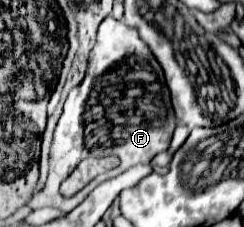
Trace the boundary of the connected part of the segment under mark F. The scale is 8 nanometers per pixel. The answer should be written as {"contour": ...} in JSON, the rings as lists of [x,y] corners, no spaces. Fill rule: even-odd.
{"contour":[[[105,17],[97,31],[97,43],[89,53],[89,65],[83,81],[69,91],[69,97],[63,105],[63,113],[57,121],[51,153],[49,153],[49,177],[45,187],[35,193],[27,207],[57,207],[69,211],[79,205],[99,183],[117,177],[133,165],[149,163],[157,153],[167,151],[171,135],[175,129],[175,111],[171,107],[169,89],[165,85],[163,69],[149,51],[149,47],[139,39],[137,29],[127,27],[125,23]],[[121,85],[121,87],[119,87]],[[87,145],[113,145],[107,149],[97,147],[97,155],[117,155],[121,165],[109,171],[103,177],[93,179],[85,189],[65,199],[59,195],[61,181],[79,165],[85,157],[91,155]],[[89,153],[89,155],[87,155]]]}

